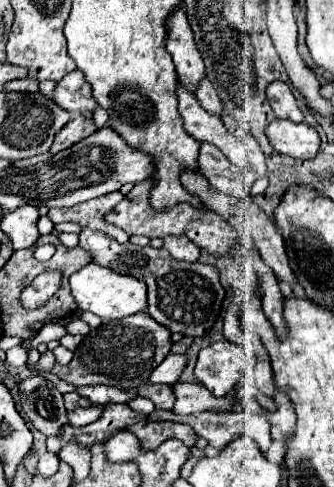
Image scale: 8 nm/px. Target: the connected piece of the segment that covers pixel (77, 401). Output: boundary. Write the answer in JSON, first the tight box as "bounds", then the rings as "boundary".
{"bounds":[65,393,93,411],"boundary":[[[65,393],[65,407],[71,411],[75,407],[91,407],[93,403],[87,397],[81,397],[79,393]]]}

